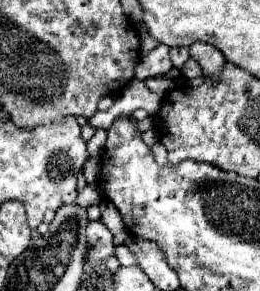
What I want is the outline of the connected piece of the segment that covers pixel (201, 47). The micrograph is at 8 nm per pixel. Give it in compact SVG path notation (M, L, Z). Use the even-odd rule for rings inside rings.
M195 42L195 44L191 44L189 46L189 54L191 54L191 58L195 60L195 62L199 62L199 66L203 68L203 72L205 72L205 76L219 76L219 72L223 70L223 64L225 64L225 56L217 50L217 48L213 48L213 46L209 46L209 44L205 44L205 42Z

